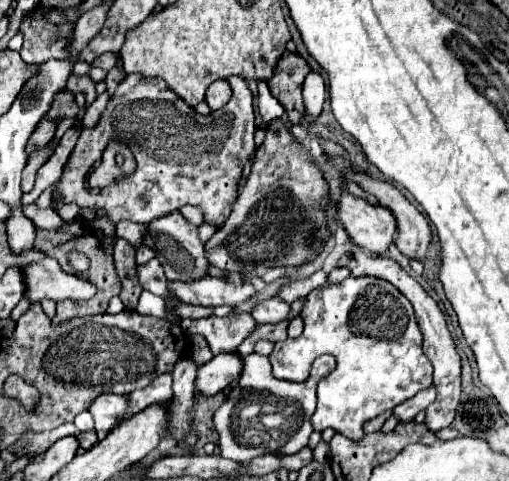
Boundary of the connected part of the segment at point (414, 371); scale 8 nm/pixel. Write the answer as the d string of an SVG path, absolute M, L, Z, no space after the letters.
M348 276L340 284L320 286L308 294L300 316L304 320L304 332L294 340L276 342L270 354L270 362L276 378L304 382L310 374L312 362L318 356L336 356L336 368L326 378L322 378L322 382L318 382L318 406L312 416L314 430L334 428L342 436L358 442L366 436L366 420L398 406L400 402L412 398L418 390L432 384L432 366L430 360L422 354L422 334L416 324L412 304L390 282L372 276Z

